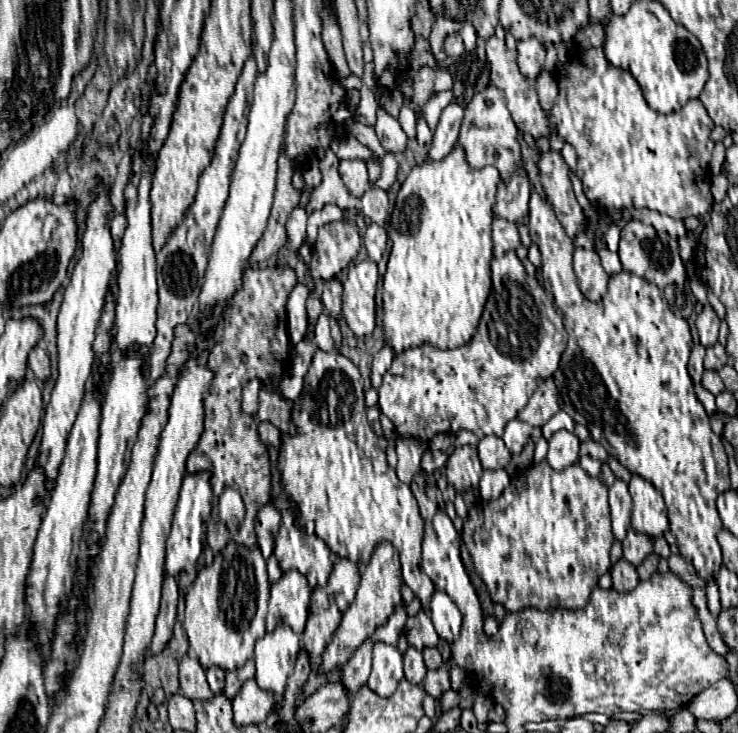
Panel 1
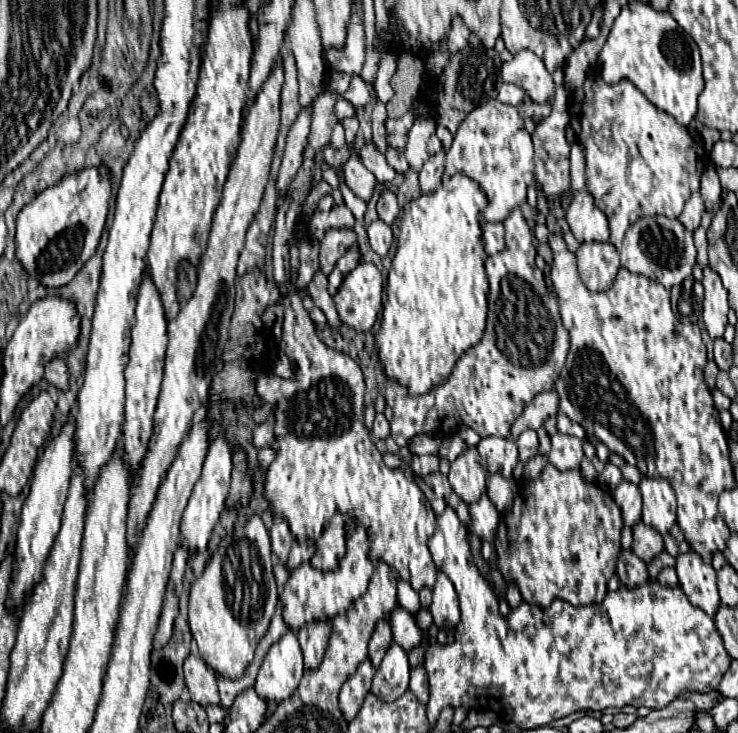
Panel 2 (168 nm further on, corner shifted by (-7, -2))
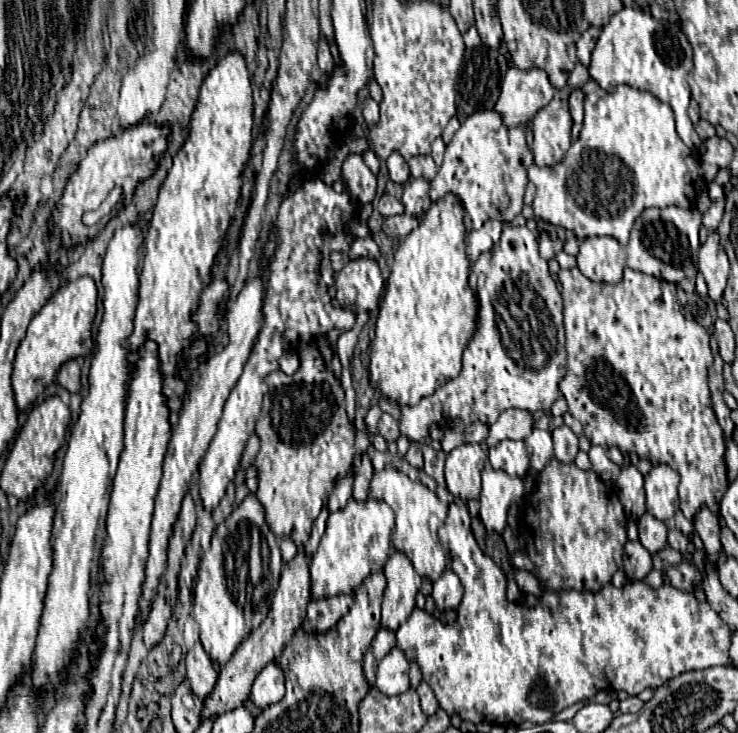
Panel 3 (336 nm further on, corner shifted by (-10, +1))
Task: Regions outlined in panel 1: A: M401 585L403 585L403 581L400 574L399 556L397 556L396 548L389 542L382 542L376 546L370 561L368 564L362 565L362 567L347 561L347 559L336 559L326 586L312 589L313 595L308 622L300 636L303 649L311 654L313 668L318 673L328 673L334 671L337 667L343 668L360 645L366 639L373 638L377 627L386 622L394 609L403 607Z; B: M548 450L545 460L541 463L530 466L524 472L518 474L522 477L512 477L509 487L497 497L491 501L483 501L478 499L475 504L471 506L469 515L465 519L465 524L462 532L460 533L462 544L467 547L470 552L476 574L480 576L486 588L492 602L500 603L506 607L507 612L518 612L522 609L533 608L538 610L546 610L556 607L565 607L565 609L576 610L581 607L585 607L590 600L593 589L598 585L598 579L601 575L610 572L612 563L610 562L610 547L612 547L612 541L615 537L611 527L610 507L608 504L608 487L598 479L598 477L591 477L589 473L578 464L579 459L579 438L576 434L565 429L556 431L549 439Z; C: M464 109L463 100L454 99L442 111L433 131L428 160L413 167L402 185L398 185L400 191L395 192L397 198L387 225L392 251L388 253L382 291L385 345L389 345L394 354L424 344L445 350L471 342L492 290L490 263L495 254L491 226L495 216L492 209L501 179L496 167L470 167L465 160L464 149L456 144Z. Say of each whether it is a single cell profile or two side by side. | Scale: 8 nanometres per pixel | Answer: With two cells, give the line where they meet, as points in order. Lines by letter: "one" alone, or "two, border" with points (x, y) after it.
A: two, border (361, 567), (352, 599), (341, 614), (341, 619), (316, 668)
B: two, border (545, 459), (556, 470), (563, 469), (577, 462)
C: two, border (456, 145), (442, 159), (428, 160)

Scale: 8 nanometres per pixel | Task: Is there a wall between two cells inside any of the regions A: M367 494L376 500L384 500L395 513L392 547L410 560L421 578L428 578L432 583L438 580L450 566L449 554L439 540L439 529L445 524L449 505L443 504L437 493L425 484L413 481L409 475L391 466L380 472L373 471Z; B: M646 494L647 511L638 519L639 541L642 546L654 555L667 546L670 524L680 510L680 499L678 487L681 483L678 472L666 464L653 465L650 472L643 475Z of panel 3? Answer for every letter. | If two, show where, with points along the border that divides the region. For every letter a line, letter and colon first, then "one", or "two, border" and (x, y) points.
A: one
B: two, border (647, 510), (651, 515), (661, 519), (668, 525)

